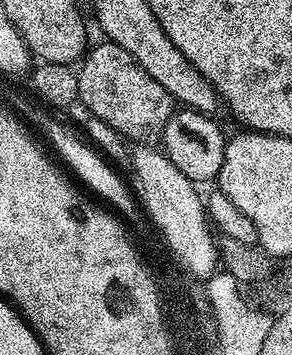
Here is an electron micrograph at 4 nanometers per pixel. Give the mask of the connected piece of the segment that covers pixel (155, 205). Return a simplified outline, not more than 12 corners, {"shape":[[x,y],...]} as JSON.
{"shape":[[135,146],[129,184],[195,278],[220,263],[195,181]]}

